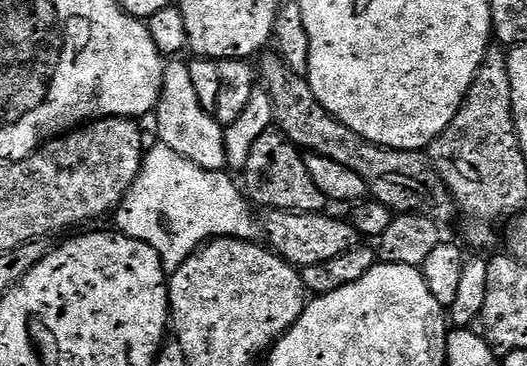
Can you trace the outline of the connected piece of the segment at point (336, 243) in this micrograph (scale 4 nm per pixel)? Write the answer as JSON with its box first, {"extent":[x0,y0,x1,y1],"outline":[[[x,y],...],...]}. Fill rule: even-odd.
{"extent":[262,211,358,269],"outline":[[[268,211],[265,216],[262,231],[268,234],[267,246],[297,269],[330,261],[358,243],[355,229],[344,217],[301,211]]]}

